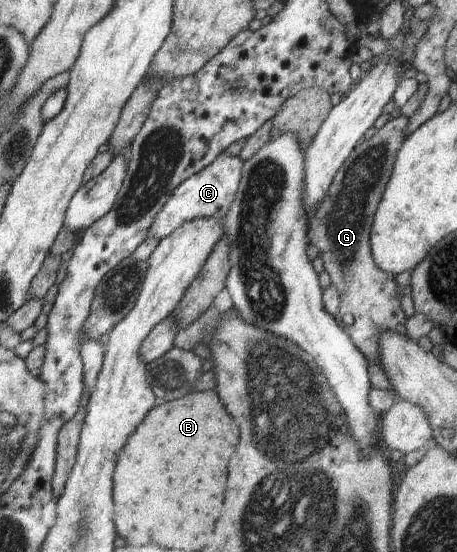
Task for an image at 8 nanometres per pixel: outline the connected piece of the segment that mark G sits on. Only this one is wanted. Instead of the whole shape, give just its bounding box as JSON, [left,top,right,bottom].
[307,116,407,365]

